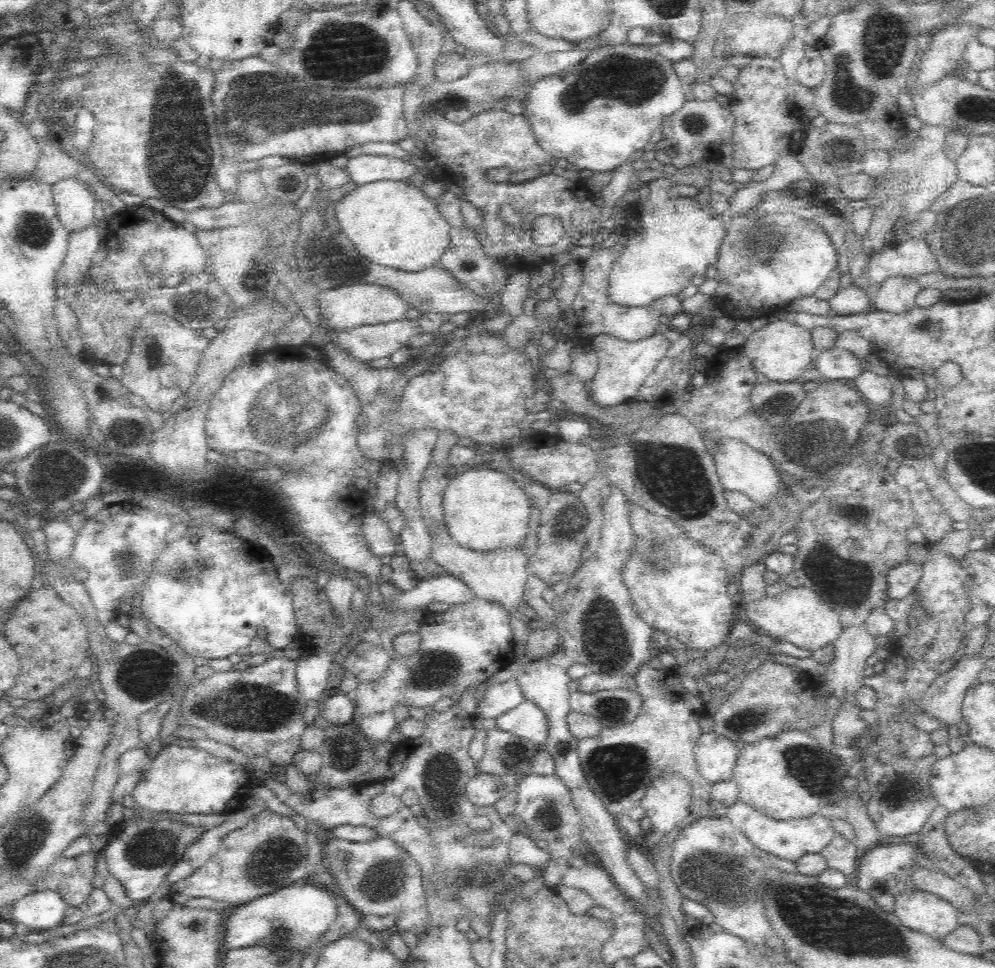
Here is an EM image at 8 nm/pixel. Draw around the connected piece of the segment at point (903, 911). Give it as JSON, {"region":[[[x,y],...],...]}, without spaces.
{"region":[[[918,888],[894,896],[893,913],[904,926],[940,941],[959,925],[956,907],[951,902]]]}

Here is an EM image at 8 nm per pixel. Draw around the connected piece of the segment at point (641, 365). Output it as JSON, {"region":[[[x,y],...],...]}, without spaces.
{"region":[[[654,333],[636,342],[620,340],[610,335],[594,336],[591,340],[591,347],[598,355],[598,368],[594,378],[587,385],[590,399],[600,407],[613,407],[637,400],[639,388],[644,384],[646,377],[652,374],[656,364],[671,345],[662,333]]]}

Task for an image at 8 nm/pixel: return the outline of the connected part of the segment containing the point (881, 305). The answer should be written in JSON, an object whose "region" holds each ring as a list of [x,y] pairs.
{"region":[[[890,276],[879,286],[872,308],[894,314],[904,314],[914,308],[916,294],[923,289],[915,278]]]}

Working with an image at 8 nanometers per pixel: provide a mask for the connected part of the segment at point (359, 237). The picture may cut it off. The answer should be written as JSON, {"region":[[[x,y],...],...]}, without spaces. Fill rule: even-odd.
{"region":[[[379,180],[369,182],[346,193],[336,202],[332,210],[340,224],[340,231],[344,233],[360,256],[370,258],[376,264],[389,266],[398,270],[418,272],[430,267],[440,260],[446,252],[450,242],[451,226],[442,218],[434,200],[420,188],[411,185],[409,181]]]}

